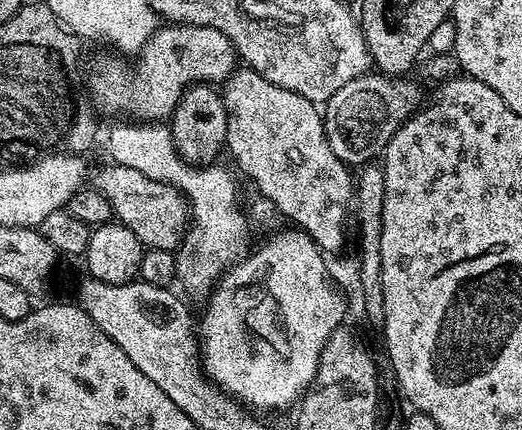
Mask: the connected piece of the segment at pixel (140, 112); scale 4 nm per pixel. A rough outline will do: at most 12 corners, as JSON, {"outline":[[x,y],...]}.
{"outline":[[159,26],[135,63],[102,55],[101,114],[169,120],[188,88],[236,67],[224,33]]}

